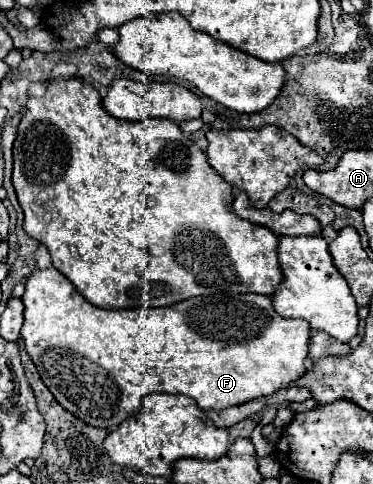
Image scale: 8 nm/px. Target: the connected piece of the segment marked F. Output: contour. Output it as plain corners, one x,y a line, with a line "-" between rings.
37,269
25,283
25,323
21,337
41,379
55,399
75,417
91,427
117,429
121,421
135,415
149,393
187,395
203,411
223,411
251,399
269,397
291,385
305,373
311,327
303,319
285,319
275,313
271,297
231,295
193,297
159,309
107,311
85,301
65,275
57,269

